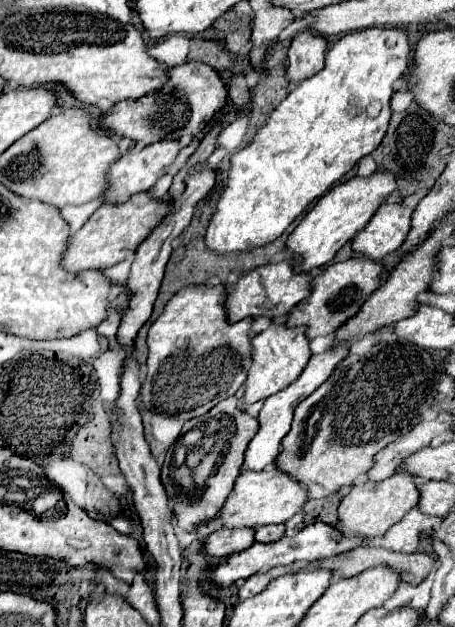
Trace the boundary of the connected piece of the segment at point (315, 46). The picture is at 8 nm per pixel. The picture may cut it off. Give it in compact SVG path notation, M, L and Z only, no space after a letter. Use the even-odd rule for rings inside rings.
M300 33L288 51L288 81L298 83L324 69L326 39L316 33Z

